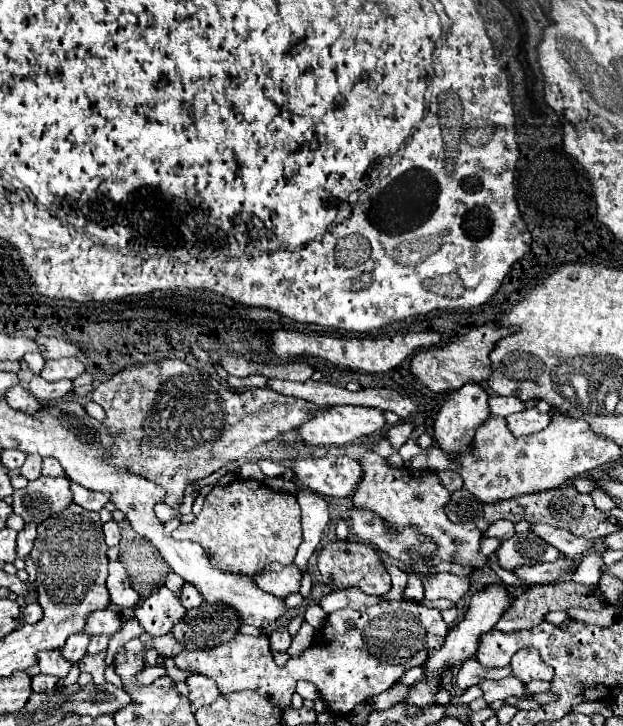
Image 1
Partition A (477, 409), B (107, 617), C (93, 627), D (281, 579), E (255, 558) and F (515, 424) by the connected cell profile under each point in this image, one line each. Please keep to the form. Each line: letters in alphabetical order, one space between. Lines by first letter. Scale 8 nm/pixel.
A
B C
D
E
F

